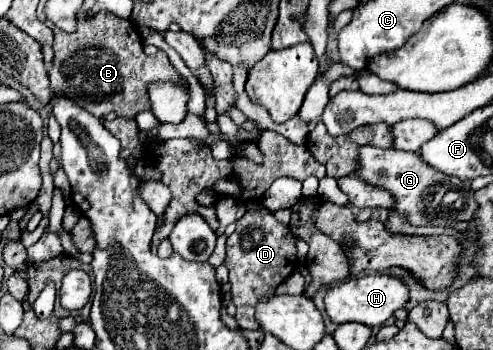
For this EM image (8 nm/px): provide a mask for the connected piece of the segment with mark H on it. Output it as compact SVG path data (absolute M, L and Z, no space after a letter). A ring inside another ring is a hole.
M364 275L350 277L344 283L328 289L324 297L326 313L332 323L362 323L366 327L380 327L386 323L386 319L392 317L396 309L402 309L408 301L408 287L398 279L390 275Z

